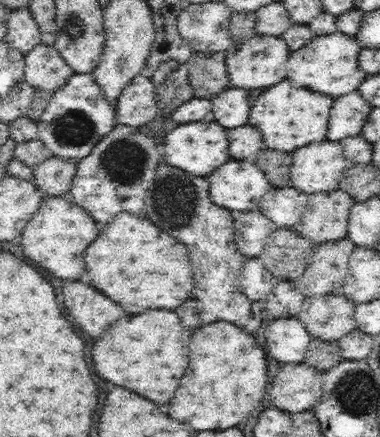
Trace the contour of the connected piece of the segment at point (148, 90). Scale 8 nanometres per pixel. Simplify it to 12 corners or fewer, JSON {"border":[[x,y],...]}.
{"border":[[151,78],[124,88],[117,122],[138,128],[161,112]]}

